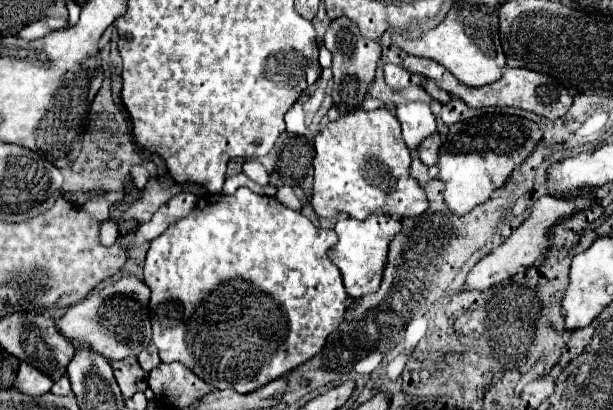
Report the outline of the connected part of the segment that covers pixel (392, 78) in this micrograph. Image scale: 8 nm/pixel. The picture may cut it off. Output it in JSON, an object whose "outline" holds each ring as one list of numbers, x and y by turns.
{"outline":[[383,64,383,70,385,70,385,82,391,86,391,88,405,88,409,84,415,84,419,86,423,82,423,76,419,74,411,74,407,72,401,64]]}

